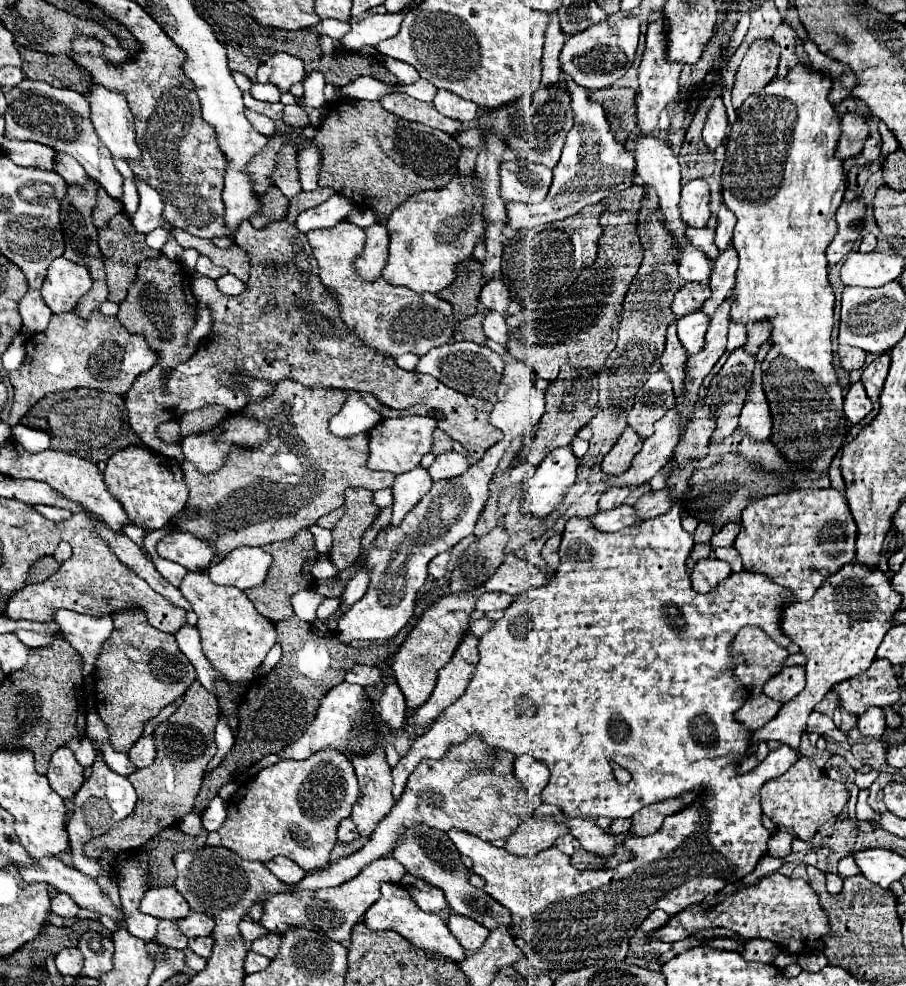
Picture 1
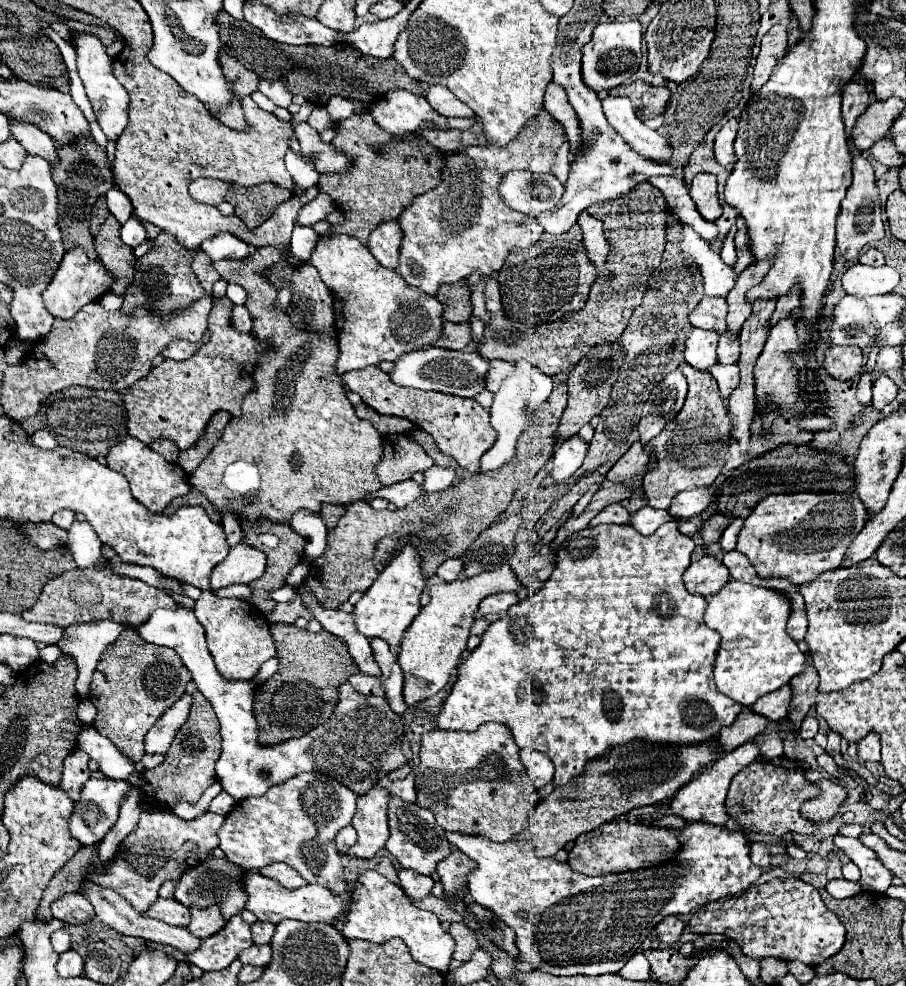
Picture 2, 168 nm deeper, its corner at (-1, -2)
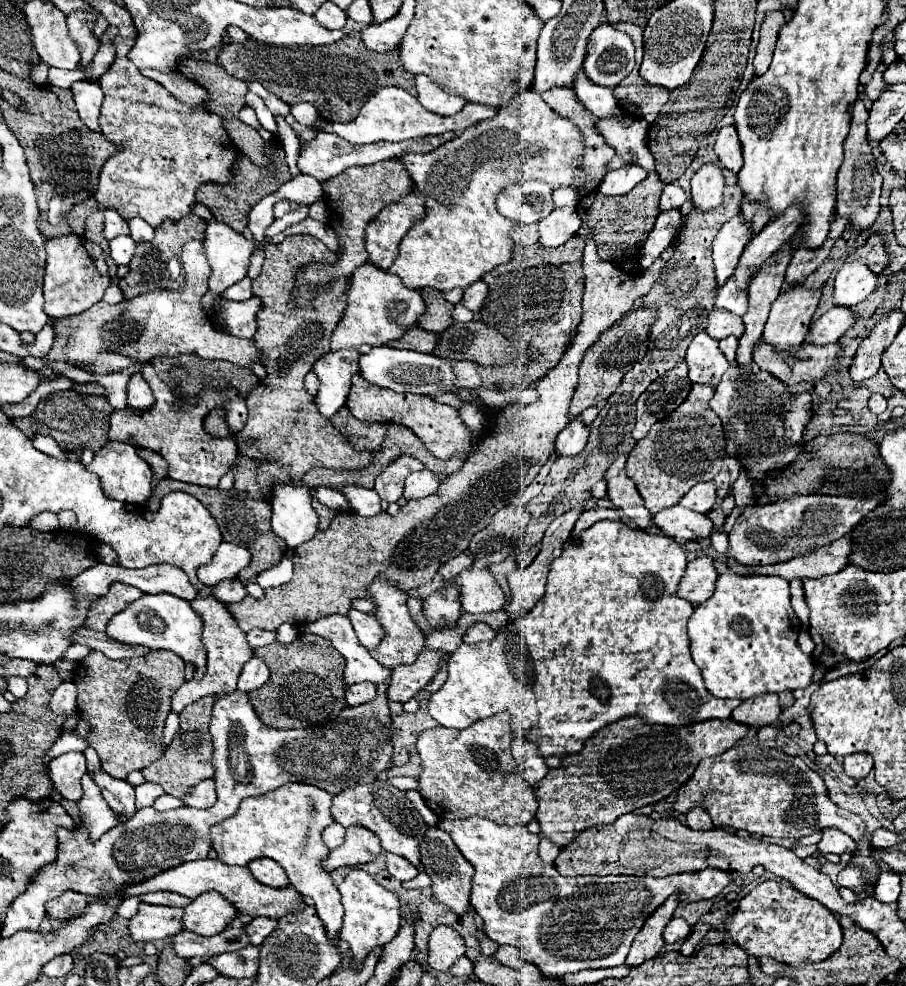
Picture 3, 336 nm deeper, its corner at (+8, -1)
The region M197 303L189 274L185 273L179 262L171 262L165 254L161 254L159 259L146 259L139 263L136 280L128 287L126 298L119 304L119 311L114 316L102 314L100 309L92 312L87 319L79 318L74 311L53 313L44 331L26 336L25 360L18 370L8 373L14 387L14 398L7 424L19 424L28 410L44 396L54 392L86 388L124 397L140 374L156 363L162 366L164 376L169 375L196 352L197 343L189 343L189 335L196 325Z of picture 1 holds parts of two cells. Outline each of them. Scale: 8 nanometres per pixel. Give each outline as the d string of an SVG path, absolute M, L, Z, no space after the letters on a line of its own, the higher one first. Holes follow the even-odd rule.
M161 254L159 259L146 259L139 263L136 280L128 287L126 298L119 304L115 315L130 334L145 338L158 356L157 364L162 366L164 376L167 376L196 352L197 343L189 343L189 335L196 325L197 303L189 274L179 262L171 262Z
M100 309L95 310L87 319L79 318L74 311L63 314L52 314L48 327L38 334L31 334L25 339L25 360L18 370L8 373L10 383L14 387L14 398L7 424L15 426L28 410L32 409L44 396L54 392L69 391L78 388L102 390L119 396L125 396L132 384L156 365L158 356L150 349L145 338L139 334L130 334L116 315L102 314Z

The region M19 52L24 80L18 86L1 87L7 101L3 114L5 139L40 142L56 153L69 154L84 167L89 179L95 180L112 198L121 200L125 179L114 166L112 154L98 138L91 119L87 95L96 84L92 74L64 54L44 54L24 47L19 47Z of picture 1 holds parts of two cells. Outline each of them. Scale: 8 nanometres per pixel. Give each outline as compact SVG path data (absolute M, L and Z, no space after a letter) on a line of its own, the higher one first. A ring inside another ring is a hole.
M19 47L25 77L41 80L57 88L70 88L87 96L95 81L89 70L64 54L50 55L32 48Z
M27 77L18 86L4 86L1 90L7 101L3 114L5 139L40 142L56 150L56 153L69 154L84 167L89 179L95 180L112 198L121 200L125 179L114 166L112 154L96 134L87 96L70 88L57 88Z

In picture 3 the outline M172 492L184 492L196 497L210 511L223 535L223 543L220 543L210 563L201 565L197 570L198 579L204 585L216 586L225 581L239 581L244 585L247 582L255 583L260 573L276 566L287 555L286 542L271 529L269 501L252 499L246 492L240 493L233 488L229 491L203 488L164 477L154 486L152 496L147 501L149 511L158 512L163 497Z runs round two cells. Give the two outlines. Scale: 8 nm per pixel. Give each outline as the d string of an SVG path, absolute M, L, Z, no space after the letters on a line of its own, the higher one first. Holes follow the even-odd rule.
M164 477L164 479L160 480L154 486L152 496L147 501L146 506L149 511L158 512L163 497L172 492L184 492L196 497L210 511L212 517L214 517L221 535L223 535L223 541L236 543L237 545L246 547L250 551L252 560L248 564L248 567L240 571L236 581L244 585L247 582L257 582L260 573L270 569L270 567L276 566L283 559L283 556L287 555L288 548L286 542L271 529L272 510L269 501L252 499L248 497L246 492L240 493L233 488L229 489L229 491L222 491L218 488L203 488Z
M223 541L210 563L198 568L197 576L206 586L216 586L225 581L236 581L240 571L248 567L251 560L252 554L246 547Z

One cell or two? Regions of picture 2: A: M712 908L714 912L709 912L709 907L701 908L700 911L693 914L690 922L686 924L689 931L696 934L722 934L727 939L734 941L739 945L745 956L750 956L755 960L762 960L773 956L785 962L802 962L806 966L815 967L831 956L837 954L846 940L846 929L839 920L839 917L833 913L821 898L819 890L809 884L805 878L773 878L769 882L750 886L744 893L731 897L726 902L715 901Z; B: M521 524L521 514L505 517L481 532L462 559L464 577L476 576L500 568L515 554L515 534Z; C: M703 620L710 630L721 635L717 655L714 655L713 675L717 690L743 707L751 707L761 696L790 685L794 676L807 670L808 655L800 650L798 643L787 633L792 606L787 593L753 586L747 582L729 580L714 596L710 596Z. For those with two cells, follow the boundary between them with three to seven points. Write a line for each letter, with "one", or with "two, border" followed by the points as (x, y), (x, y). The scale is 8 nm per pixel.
A: one
B: one
C: one

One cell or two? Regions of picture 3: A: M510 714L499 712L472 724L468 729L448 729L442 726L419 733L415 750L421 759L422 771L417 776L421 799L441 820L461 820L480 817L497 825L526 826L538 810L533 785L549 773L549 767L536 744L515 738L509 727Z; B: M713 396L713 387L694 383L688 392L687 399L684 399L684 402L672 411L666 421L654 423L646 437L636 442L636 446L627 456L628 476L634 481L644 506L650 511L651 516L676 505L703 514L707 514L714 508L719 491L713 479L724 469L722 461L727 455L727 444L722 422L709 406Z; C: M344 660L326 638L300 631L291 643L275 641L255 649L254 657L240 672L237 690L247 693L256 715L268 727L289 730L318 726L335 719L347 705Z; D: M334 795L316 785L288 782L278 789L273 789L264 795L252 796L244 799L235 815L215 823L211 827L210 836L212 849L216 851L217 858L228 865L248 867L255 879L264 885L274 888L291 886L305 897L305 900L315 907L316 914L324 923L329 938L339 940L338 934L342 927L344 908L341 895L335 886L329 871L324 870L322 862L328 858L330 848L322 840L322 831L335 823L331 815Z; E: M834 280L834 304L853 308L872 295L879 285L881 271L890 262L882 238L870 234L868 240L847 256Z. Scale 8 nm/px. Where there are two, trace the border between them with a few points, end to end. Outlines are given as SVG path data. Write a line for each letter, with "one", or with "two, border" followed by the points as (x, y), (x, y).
A: two, border (515, 738), (510, 746), (512, 756), (517, 762), (523, 778), (532, 786)
B: two, border (712, 481), (700, 481), (694, 484), (679, 499), (677, 504)
C: two, border (254, 656), (257, 656), (266, 665), (269, 676), (263, 684), (247, 693)
D: two, border (246, 866), (256, 857), (272, 858), (284, 871), (290, 885)
E: two, border (846, 262), (857, 260), (879, 275)

